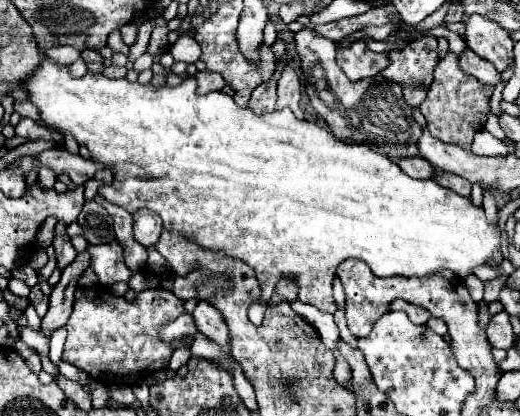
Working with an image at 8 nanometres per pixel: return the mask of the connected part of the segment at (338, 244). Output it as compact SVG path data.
M43 56L43 60L31 72L31 76L19 82L19 88L23 88L27 92L27 98L37 106L39 116L47 128L53 128L63 136L71 134L79 146L85 146L89 150L93 162L113 170L113 184L101 186L99 196L103 196L107 202L111 202L115 206L125 208L131 214L141 210L141 208L153 210L161 216L163 228L167 232L179 232L187 240L201 244L201 248L207 248L213 252L225 252L227 256L239 258L255 270L259 286L261 286L261 300L249 308L249 320L255 326L259 326L263 322L263 312L267 308L265 302L271 298L271 294L273 294L273 290L281 278L291 278L297 284L297 288L301 292L299 294L301 302L311 304L311 306L319 308L321 312L333 314L337 310L337 304L333 300L331 286L335 280L337 266L347 258L363 260L373 270L375 276L405 276L405 278L417 276L417 278L423 278L423 276L431 276L431 274L439 272L439 268L441 268L441 270L451 270L459 278L467 278L469 274L473 274L473 270L477 266L489 264L491 258L497 252L501 252L503 230L499 226L499 220L495 220L495 222L487 220L483 206L475 206L471 198L459 196L453 190L447 190L447 188L435 184L433 180L415 180L415 178L403 174L401 168L393 160L389 160L387 156L373 152L365 144L337 140L337 138L333 138L331 130L327 130L315 122L297 120L289 108L267 112L267 114L255 114L249 108L239 108L233 102L233 98L229 94L223 94L223 92L209 92L205 96L199 96L195 78L185 78L177 86L165 84L161 88L155 88L151 82L139 84L139 82L129 82L127 78L115 80L115 78L107 78L105 74L93 74L93 72L87 72L85 76L75 78L75 76L71 76L69 66L61 66L49 56Z

